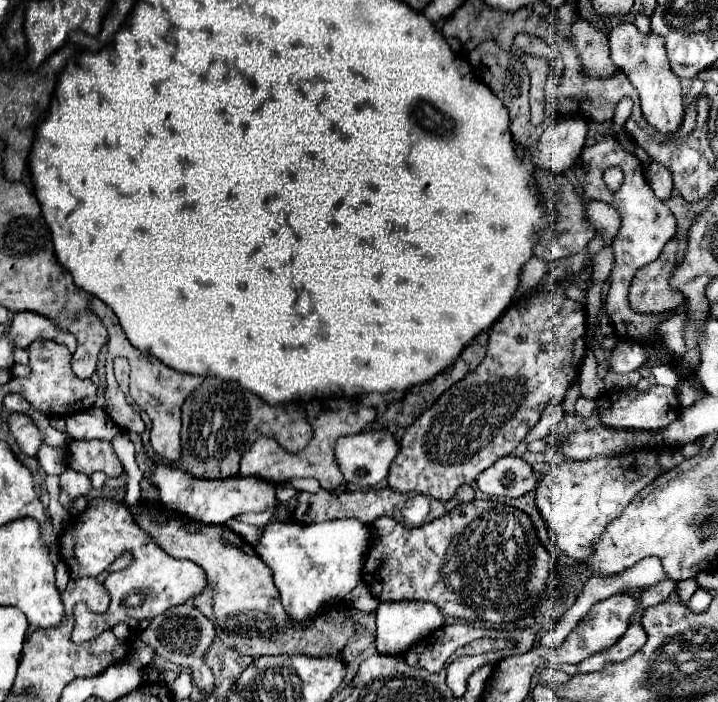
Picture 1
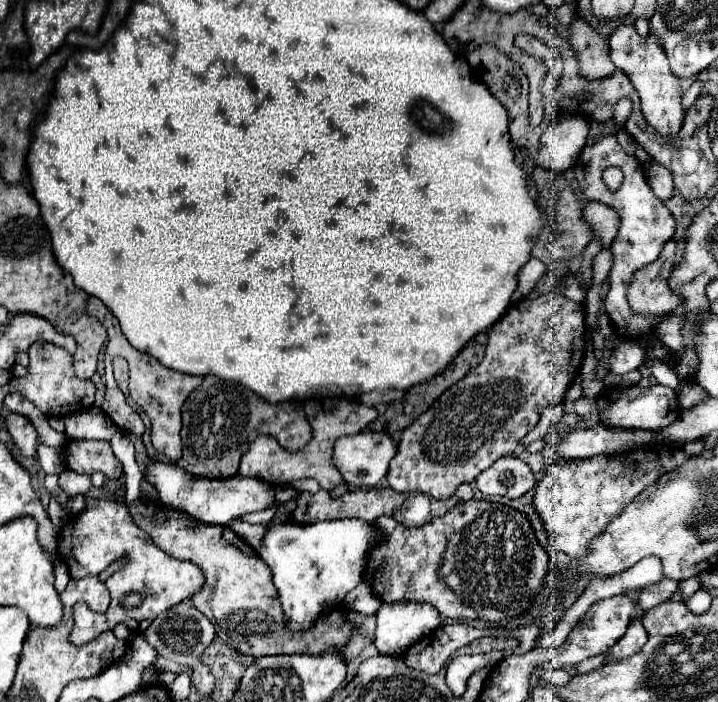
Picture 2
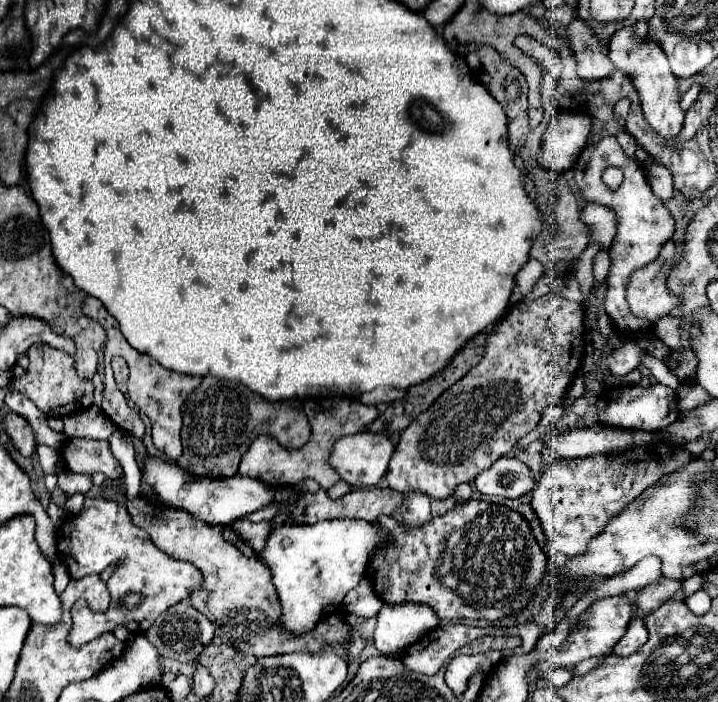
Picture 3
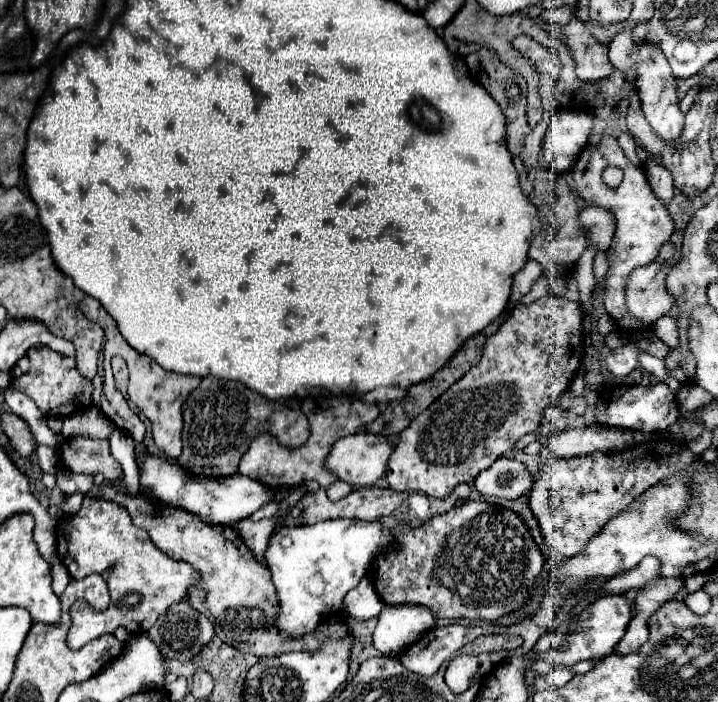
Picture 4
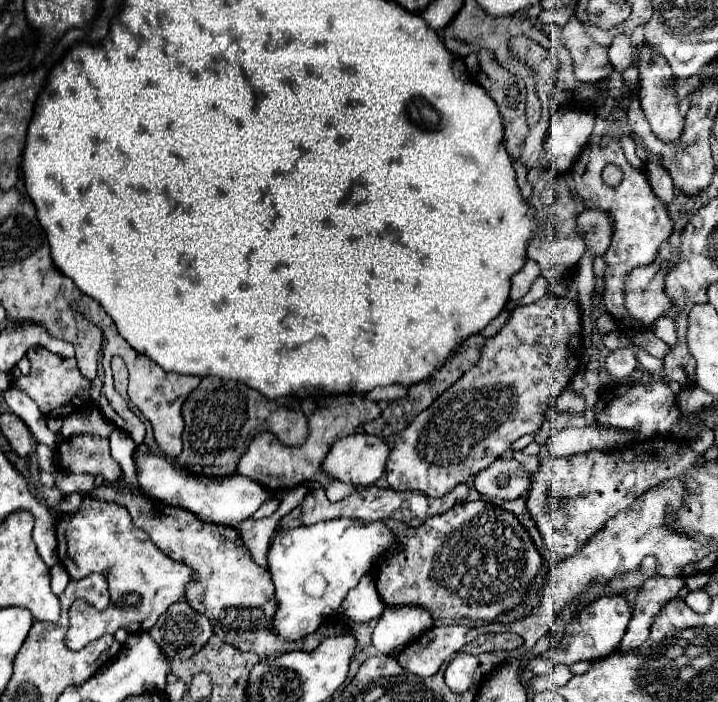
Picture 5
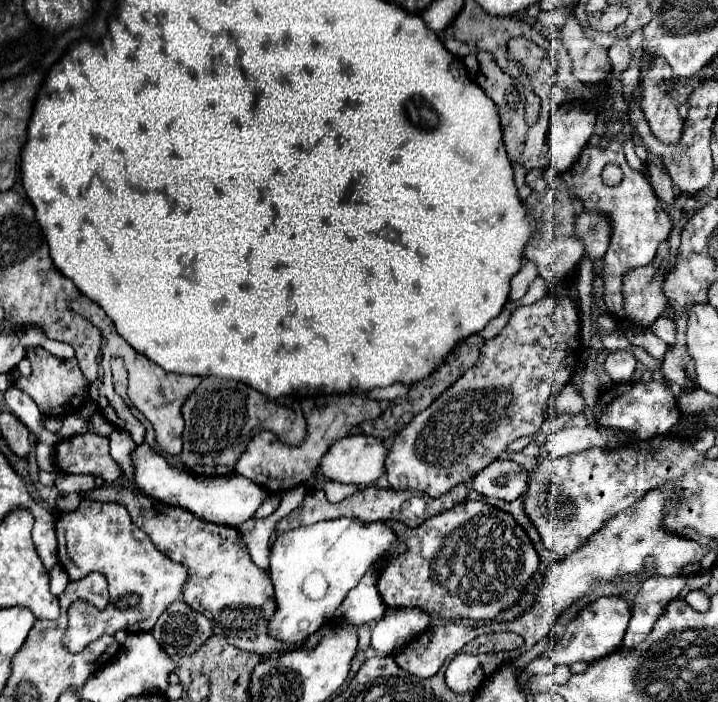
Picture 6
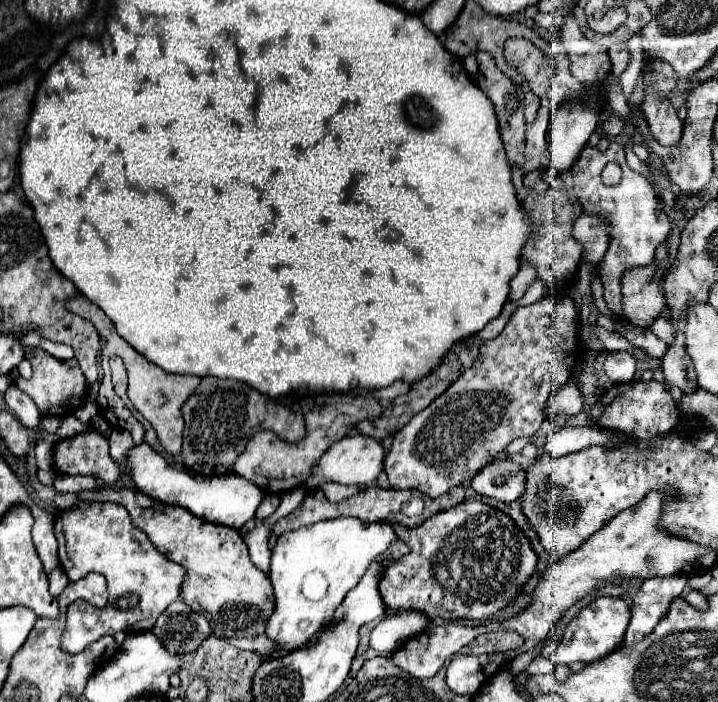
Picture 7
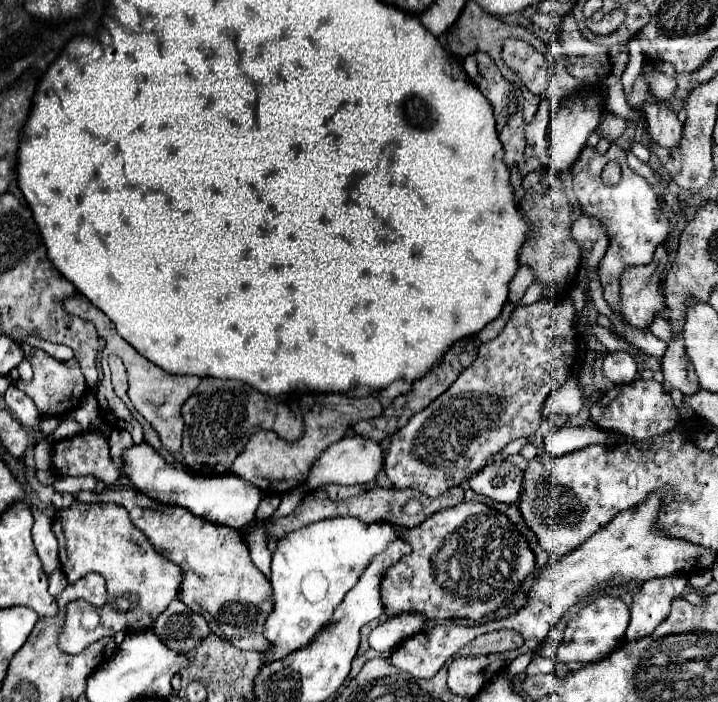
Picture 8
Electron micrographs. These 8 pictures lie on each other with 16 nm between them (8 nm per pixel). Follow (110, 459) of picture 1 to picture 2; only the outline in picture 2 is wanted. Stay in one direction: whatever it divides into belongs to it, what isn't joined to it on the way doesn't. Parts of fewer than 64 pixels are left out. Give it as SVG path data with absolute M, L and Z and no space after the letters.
M70 440L64 446L66 466L80 474L104 472L108 478L120 478L122 466L106 440Z

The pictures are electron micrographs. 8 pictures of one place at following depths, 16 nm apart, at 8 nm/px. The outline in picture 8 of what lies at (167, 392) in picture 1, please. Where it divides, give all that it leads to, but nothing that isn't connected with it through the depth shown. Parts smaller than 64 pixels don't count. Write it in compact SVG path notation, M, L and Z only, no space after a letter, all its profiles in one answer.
M76 294L76 296L70 296L70 298L64 298L64 310L72 316L80 316L82 320L90 320L96 330L98 330L98 336L104 338L104 348L102 348L102 368L108 366L108 354L116 354L122 358L124 366L128 368L128 378L130 378L130 400L134 404L134 408L154 426L154 430L160 434L160 440L164 444L166 450L170 452L178 452L180 450L180 444L182 444L182 428L184 428L184 420L182 420L182 414L180 414L180 408L182 404L194 394L194 390L198 388L200 384L200 378L198 376L176 376L176 374L170 374L162 368L158 368L156 364L148 362L144 356L140 356L136 350L132 350L116 332L114 324L108 320L108 316L104 316L104 312L100 312L98 308L94 308L94 304L90 300L86 300L82 294Z

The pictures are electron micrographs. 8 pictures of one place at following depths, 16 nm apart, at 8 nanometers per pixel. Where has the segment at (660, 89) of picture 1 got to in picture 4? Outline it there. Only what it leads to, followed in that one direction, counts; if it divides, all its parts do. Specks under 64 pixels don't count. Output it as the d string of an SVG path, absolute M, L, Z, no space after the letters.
M624 30L624 32L620 32L620 34L614 36L614 40L610 44L608 56L610 56L610 62L614 64L614 68L622 68L622 72L626 72L626 70L636 70L638 72L636 90L638 90L638 96L640 96L646 120L650 122L652 130L664 142L676 140L680 136L682 128L684 128L684 116L682 116L680 106L678 106L676 78L674 78L672 70L670 70L668 60L662 56L662 52L656 50L654 46L650 46L650 44L634 46L632 44L632 32Z

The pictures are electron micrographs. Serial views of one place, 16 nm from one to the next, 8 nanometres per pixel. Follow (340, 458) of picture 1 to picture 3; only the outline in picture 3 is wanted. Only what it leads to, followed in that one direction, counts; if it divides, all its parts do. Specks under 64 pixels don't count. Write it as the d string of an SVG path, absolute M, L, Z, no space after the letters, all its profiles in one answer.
M364 430L336 440L332 448L332 456L328 458L328 466L354 488L372 488L380 478L384 478L392 454L394 454L394 444L386 434L372 434Z

